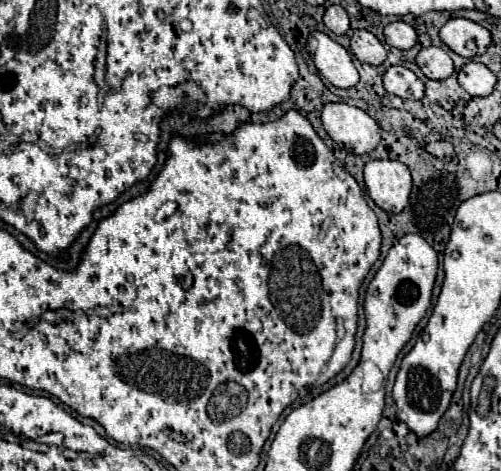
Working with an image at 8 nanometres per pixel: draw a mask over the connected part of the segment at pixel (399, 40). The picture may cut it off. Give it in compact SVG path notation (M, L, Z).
M394 21L394 23L386 25L384 37L386 37L386 43L390 47L396 47L396 49L412 49L418 41L416 31L404 21Z

